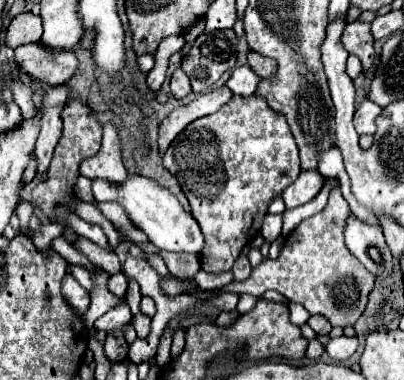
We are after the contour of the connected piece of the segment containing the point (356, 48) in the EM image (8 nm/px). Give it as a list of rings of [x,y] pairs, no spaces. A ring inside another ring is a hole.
[[[349,22],[343,32],[343,46],[349,54],[359,56],[363,64],[363,72],[367,72],[373,62],[375,62],[375,48],[373,48],[373,34],[371,34],[371,24],[367,22]]]

